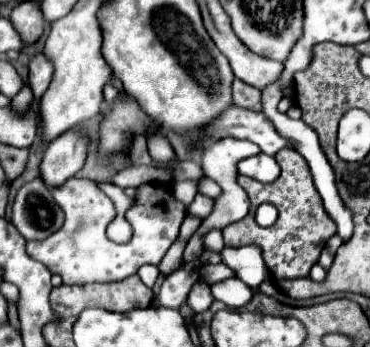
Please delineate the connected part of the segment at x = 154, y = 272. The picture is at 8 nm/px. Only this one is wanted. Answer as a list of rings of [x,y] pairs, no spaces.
[[[143,266],[143,268],[139,268],[137,274],[139,274],[139,278],[143,280],[145,286],[153,288],[153,284],[155,284],[155,280],[157,280],[157,276],[159,276],[159,270],[157,270],[155,266]]]

